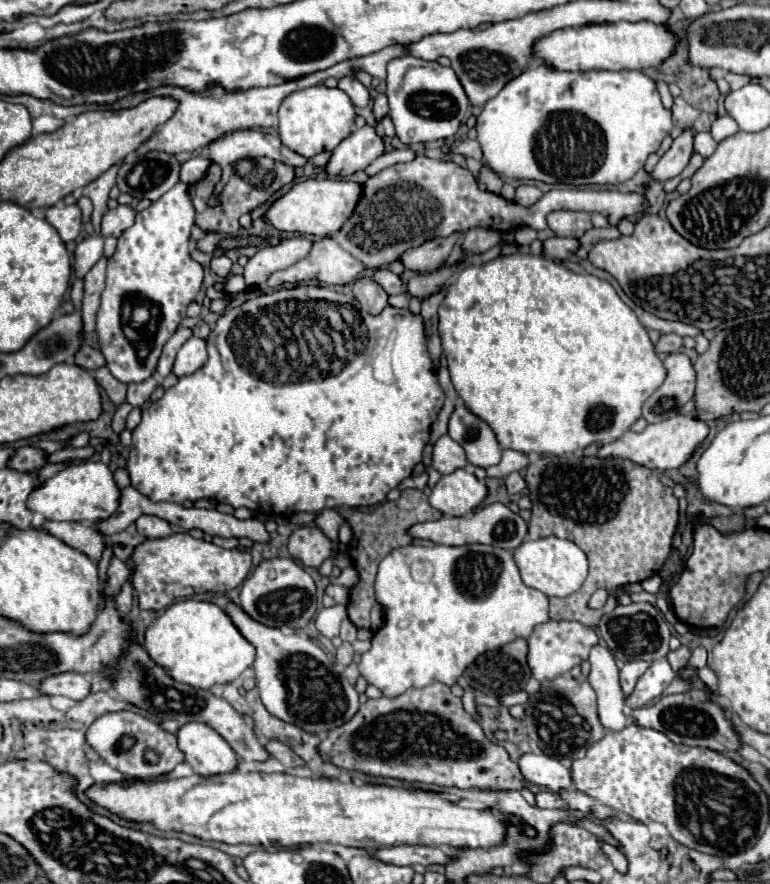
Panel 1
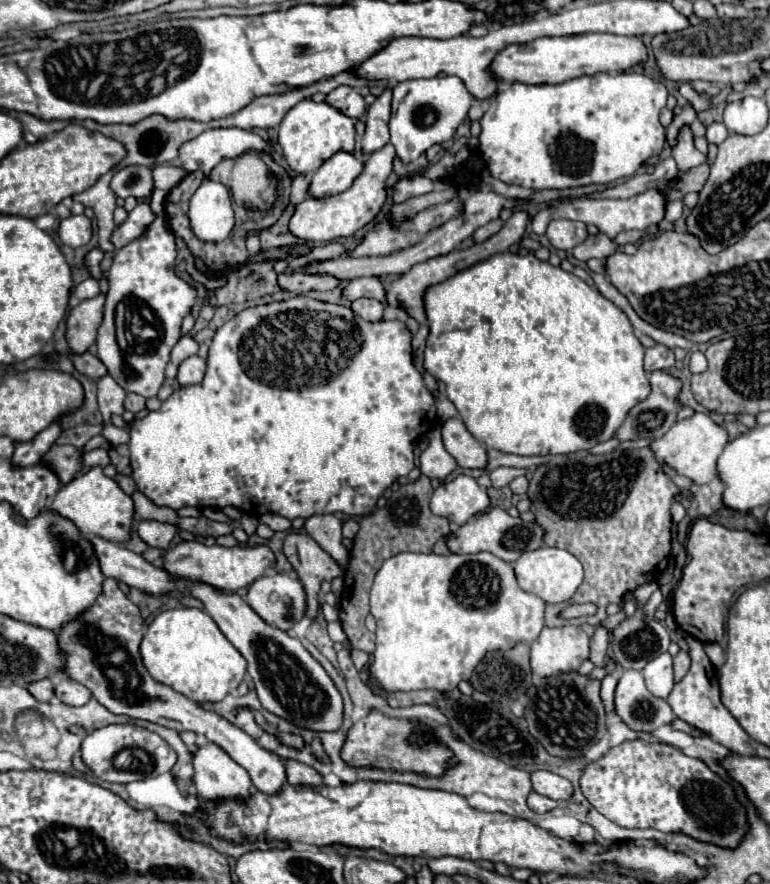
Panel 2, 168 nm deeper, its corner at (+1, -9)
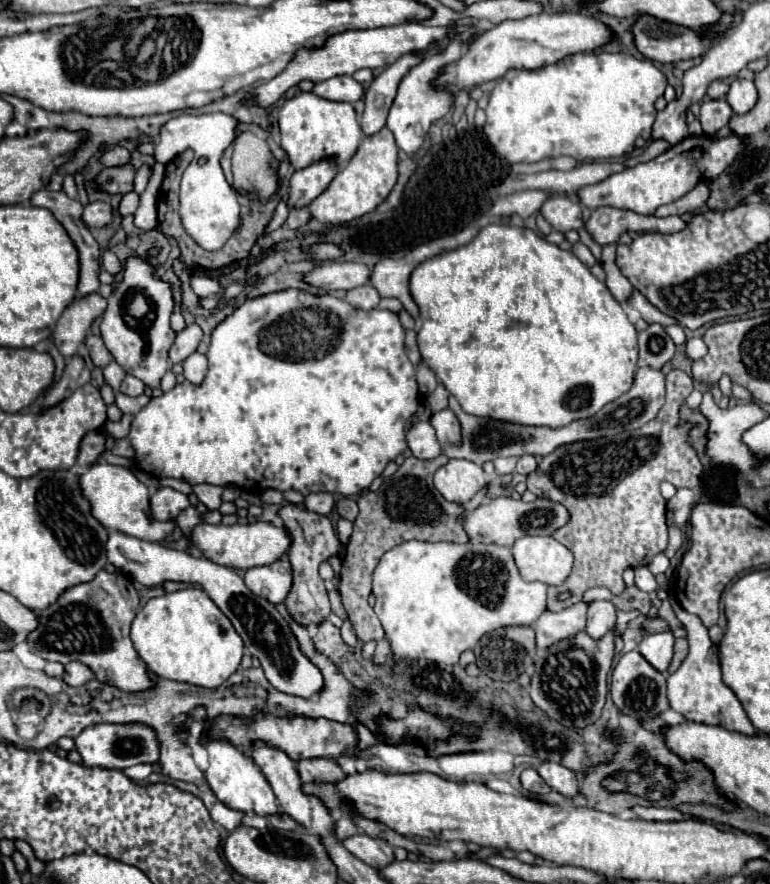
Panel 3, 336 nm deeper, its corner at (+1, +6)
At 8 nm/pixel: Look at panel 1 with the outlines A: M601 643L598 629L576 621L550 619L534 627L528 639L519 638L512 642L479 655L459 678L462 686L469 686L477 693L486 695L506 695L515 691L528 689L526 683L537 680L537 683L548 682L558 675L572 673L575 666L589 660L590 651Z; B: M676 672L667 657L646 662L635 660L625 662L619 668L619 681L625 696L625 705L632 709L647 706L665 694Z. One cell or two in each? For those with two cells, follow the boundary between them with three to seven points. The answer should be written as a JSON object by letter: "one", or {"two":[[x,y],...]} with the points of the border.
{"A":{"two":[[527,640],[526,662],[532,679]]},"B":{"two":[[650,662],[636,680],[631,693],[625,698]]}}

